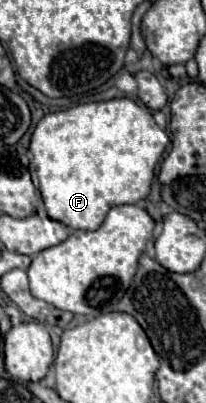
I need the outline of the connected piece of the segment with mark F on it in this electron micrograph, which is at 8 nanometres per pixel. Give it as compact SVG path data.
M127 97L85 103L65 111L47 113L37 123L27 150L30 160L28 169L29 172L35 171L34 179L43 195L47 215L51 219L61 221L71 229L95 231L103 223L111 207L125 203L139 203L147 199L155 175L155 165L163 155L167 143L169 143L167 133L159 129L159 125L155 123L153 115L145 105L139 105Z

